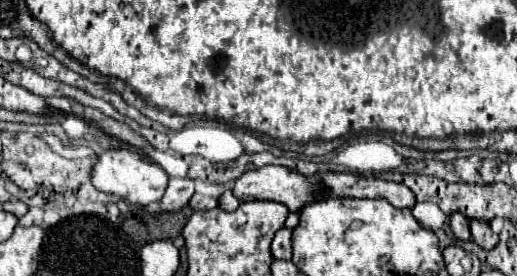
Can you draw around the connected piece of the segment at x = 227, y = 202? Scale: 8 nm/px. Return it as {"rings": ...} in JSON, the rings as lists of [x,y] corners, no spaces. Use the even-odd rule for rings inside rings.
{"rings":[[[228,189],[220,196],[219,207],[222,207],[225,211],[232,211],[232,209],[236,209],[238,205],[240,205],[240,201],[233,195],[232,189]]]}

